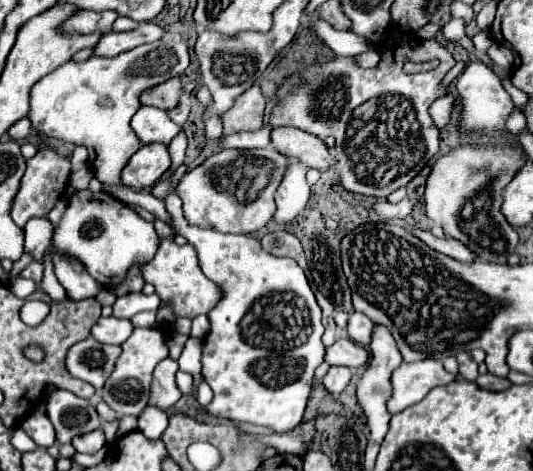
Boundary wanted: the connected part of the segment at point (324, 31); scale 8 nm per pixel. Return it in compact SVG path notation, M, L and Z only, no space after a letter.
M317 22L317 34L325 42L327 48L331 48L335 54L341 56L357 56L369 50L369 40L363 36L357 36L353 32L341 32L335 28L329 28L325 22Z

